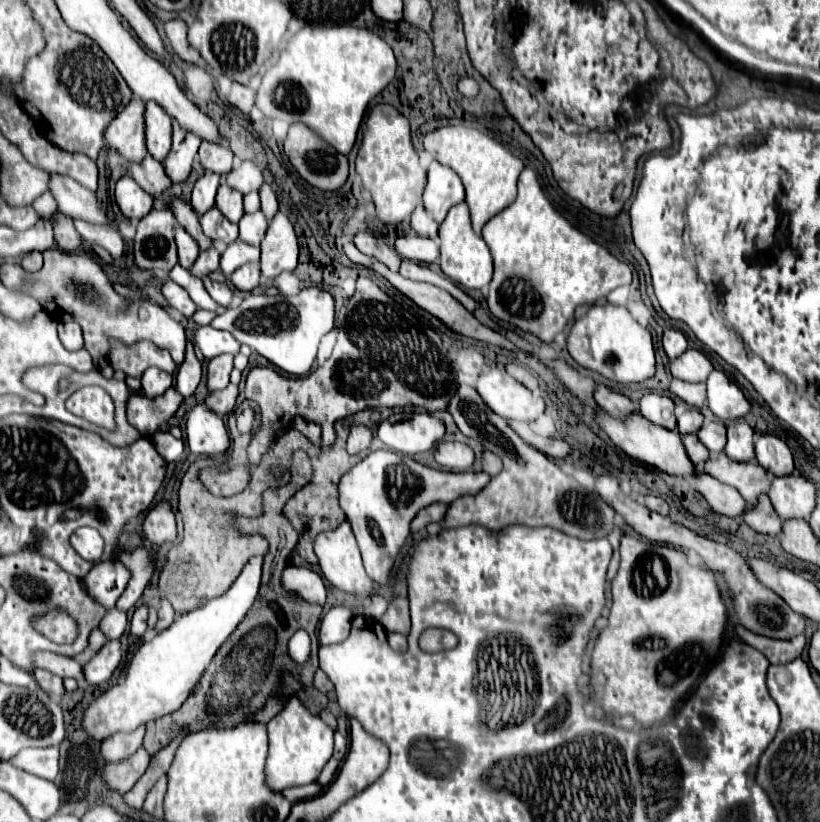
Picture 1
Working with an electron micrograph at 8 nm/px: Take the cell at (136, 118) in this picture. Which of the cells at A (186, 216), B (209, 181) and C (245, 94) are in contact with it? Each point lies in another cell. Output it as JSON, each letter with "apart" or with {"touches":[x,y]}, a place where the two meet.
{"A":"apart","B":"apart","C":"apart"}

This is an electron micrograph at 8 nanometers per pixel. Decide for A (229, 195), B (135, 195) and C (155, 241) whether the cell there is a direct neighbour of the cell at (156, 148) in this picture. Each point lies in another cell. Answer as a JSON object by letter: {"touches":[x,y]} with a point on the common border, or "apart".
{"A":"apart","B":"apart","C":"apart"}

